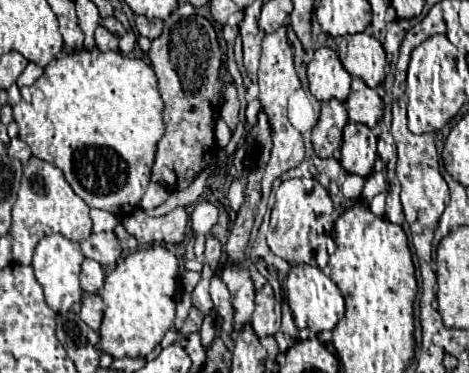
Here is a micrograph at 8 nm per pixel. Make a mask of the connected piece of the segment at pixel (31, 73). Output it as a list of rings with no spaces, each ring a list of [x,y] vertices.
[[[29,63],[27,67],[25,67],[25,71],[19,75],[19,79],[17,79],[17,85],[19,87],[25,87],[25,85],[33,85],[37,79],[39,79],[39,75],[43,73],[43,69],[41,67],[37,67],[35,63]]]

